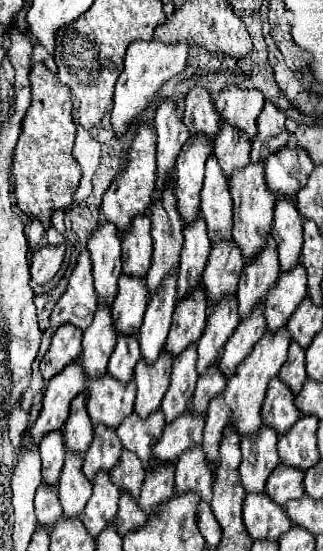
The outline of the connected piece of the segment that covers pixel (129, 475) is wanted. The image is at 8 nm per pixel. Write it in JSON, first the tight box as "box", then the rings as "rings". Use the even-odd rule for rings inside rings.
{"box":[110,449,144,497],"rings":[[[124,449],[118,465],[110,471],[110,477],[112,477],[114,485],[118,485],[122,491],[130,491],[130,493],[134,493],[134,497],[138,497],[142,477],[144,477],[144,467],[132,451]]]}

